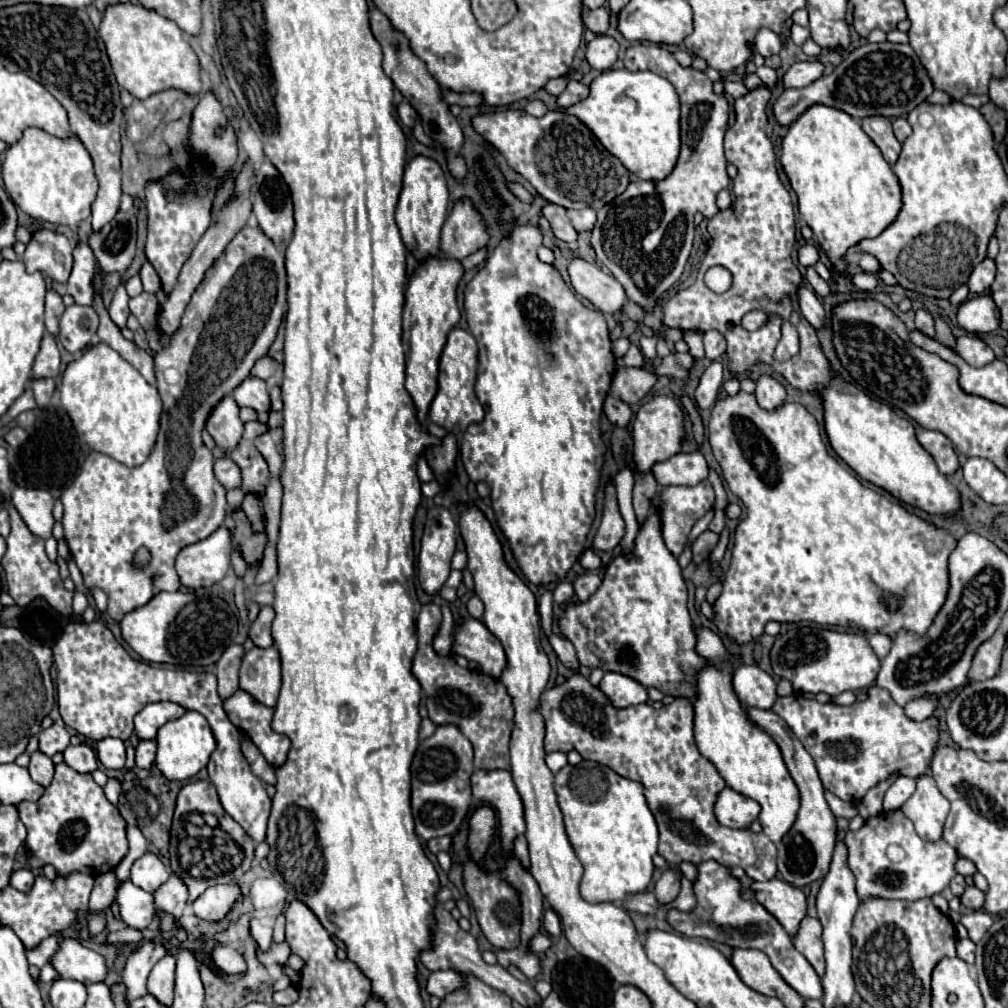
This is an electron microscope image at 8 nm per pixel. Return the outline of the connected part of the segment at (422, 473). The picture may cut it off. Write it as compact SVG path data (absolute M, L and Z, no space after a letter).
M423 456L417 462L417 476L421 483L426 483L434 479L433 472Z

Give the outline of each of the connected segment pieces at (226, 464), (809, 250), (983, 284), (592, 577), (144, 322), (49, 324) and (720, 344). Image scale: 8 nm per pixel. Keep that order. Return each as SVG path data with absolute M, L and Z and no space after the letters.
M229 456L215 460L215 478L225 488L241 488L241 468Z
M805 244L799 248L799 262L803 266L813 266L819 262L819 248L813 244Z
M985 258L979 266L975 266L975 270L971 272L971 278L969 278L969 290L971 294L983 294L991 282L995 280L995 274L997 274L997 266L995 266L995 260L993 258Z
M581 574L575 576L573 580L573 588L575 588L575 596L577 600L587 600L601 584L601 578L597 574Z
M141 292L139 296L129 300L129 308L131 308L131 314L143 326L143 330L145 332L151 330L151 324L155 322L155 316L157 316L157 298L153 294Z
M49 290L45 296L45 328L53 336L59 334L59 318L61 318L63 310L65 310L65 304L63 304L61 296L57 292Z
M709 330L703 334L703 344L705 344L705 358L717 360L725 354L725 338L717 330Z

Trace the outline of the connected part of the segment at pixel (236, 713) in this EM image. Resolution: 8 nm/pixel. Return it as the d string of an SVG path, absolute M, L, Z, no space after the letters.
M237 690L223 702L223 706L229 720L257 744L271 766L281 766L285 762L289 738L271 730L273 708L255 706L255 702L251 702L251 696L243 690Z

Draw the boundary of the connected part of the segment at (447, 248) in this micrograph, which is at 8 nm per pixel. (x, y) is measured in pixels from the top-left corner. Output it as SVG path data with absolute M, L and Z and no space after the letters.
M467 198L459 200L441 230L441 256L447 260L463 260L483 248L487 238L473 204Z

